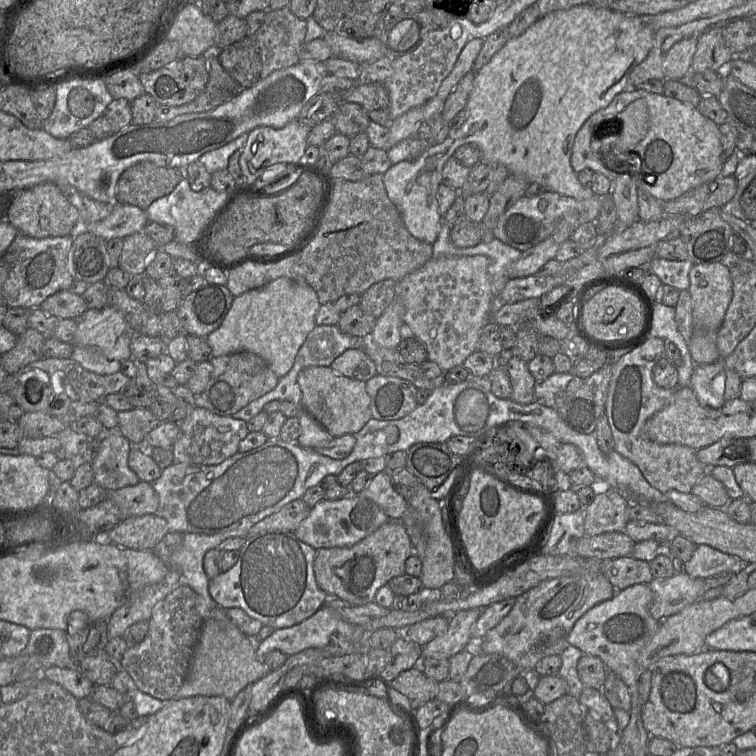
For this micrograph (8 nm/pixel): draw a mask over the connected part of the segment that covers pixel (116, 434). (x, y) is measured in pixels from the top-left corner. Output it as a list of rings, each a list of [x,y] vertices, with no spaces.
[[[118,427],[105,430],[100,438],[98,455],[92,462],[94,482],[109,492],[137,485],[140,479],[128,466],[133,446]]]

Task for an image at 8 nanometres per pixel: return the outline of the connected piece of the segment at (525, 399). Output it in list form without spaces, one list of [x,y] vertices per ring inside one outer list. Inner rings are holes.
[[[513,356],[505,368],[512,388],[511,399],[519,404],[534,402],[536,380],[528,370],[527,363],[518,356]]]

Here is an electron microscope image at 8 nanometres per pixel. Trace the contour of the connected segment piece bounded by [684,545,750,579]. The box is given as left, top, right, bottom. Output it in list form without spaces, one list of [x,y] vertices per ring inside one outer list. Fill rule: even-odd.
[[[696,545],[695,550],[692,554],[691,559],[685,563],[684,572],[693,578],[707,578],[722,572],[732,572],[734,574],[738,573],[745,564],[750,564],[743,562],[739,558],[723,553],[716,550],[708,545]]]

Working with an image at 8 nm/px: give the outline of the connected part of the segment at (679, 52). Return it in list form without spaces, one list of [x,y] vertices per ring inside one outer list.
[[[685,38],[675,43],[664,59],[664,72],[667,80],[681,81],[692,70],[692,62],[697,50],[698,38]]]

